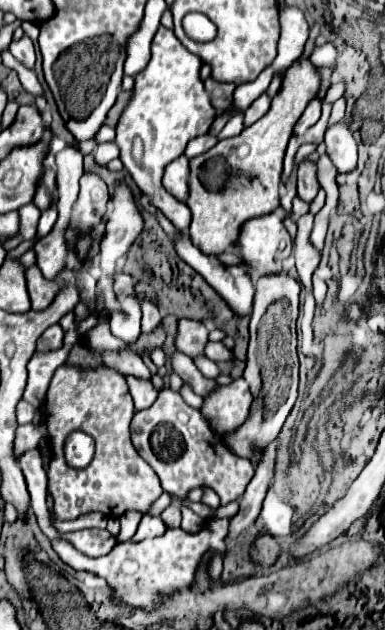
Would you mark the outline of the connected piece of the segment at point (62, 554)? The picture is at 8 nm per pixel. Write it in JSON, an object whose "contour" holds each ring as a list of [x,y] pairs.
{"contour":[[[213,518],[213,528],[205,528],[197,534],[187,534],[181,528],[169,528],[163,536],[159,538],[145,538],[141,542],[123,542],[113,546],[111,554],[99,556],[99,558],[89,558],[75,550],[67,540],[57,538],[51,540],[53,550],[59,554],[59,558],[69,564],[73,570],[89,570],[97,574],[99,578],[105,578],[105,582],[117,590],[117,594],[123,598],[125,604],[141,606],[145,610],[153,610],[155,606],[153,600],[157,602],[161,590],[185,590],[193,584],[195,570],[201,562],[201,556],[209,550],[213,550],[215,544],[223,542],[227,536],[227,526],[229,518]]]}

